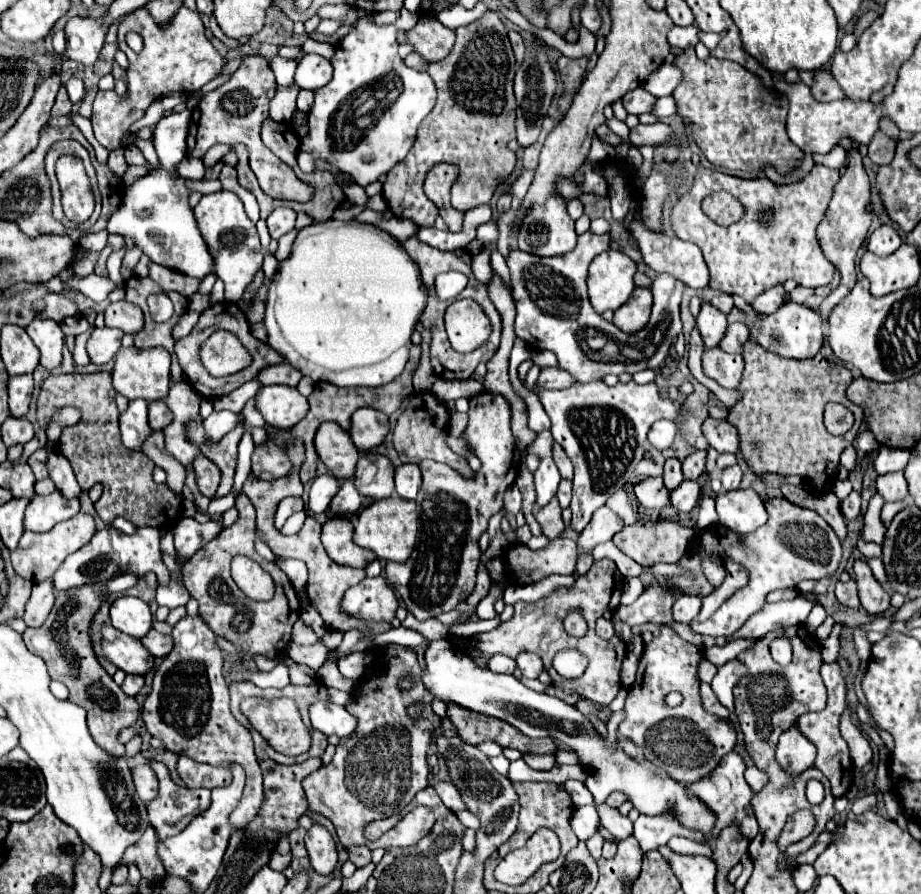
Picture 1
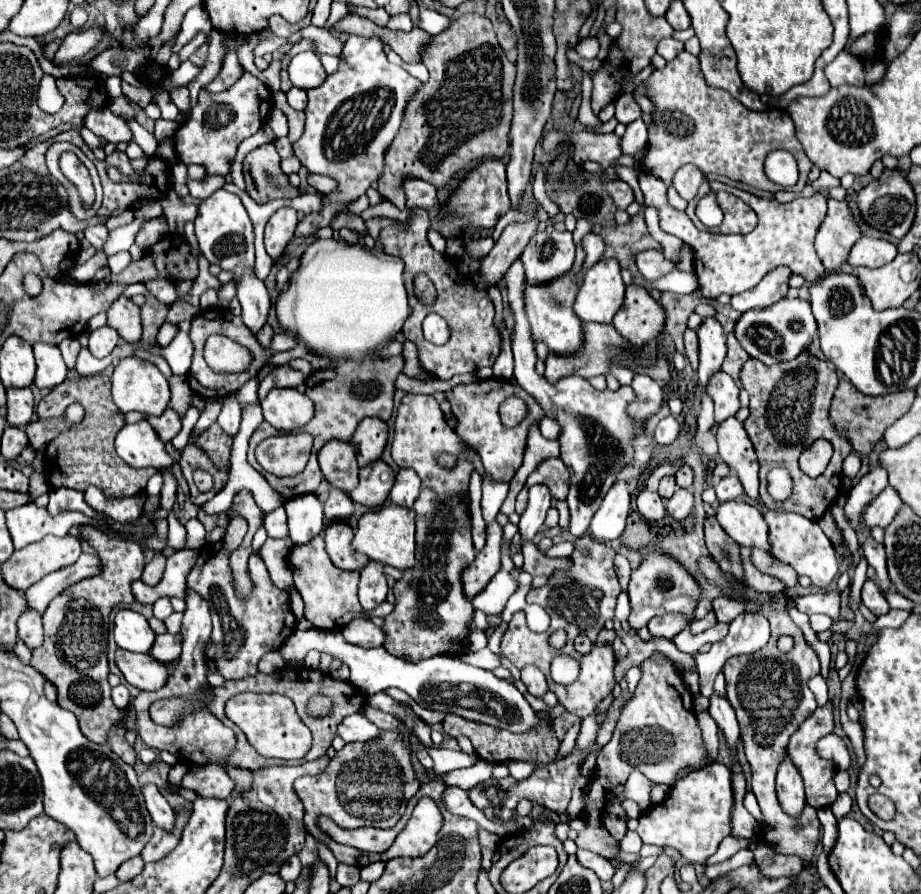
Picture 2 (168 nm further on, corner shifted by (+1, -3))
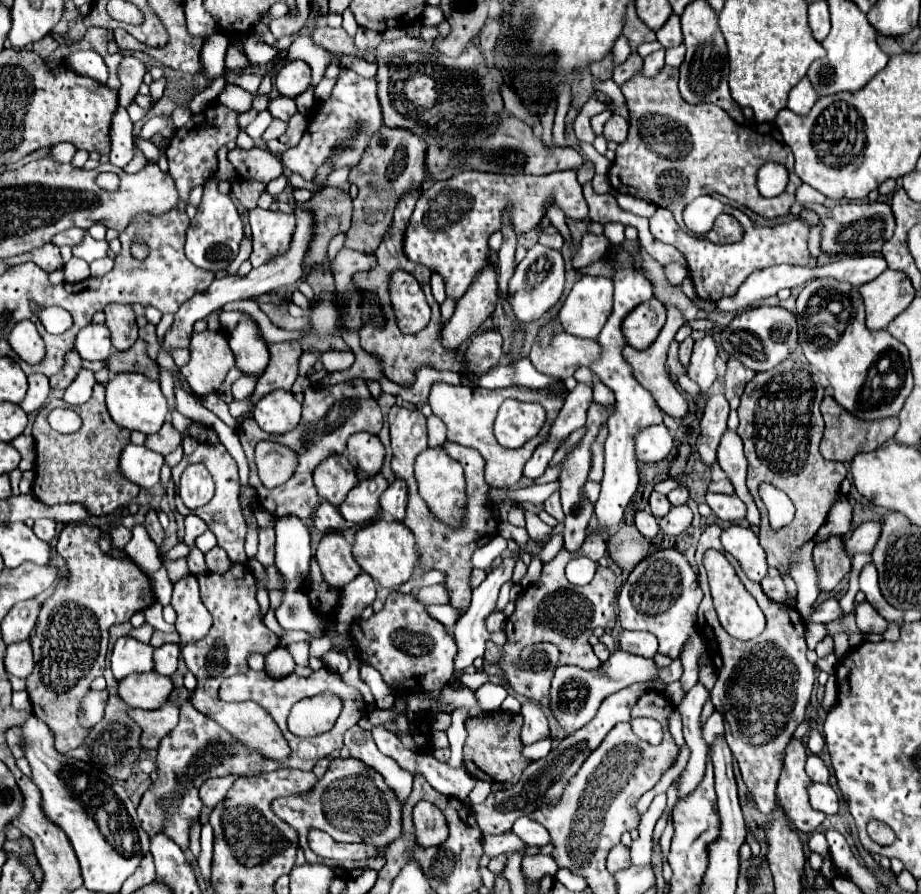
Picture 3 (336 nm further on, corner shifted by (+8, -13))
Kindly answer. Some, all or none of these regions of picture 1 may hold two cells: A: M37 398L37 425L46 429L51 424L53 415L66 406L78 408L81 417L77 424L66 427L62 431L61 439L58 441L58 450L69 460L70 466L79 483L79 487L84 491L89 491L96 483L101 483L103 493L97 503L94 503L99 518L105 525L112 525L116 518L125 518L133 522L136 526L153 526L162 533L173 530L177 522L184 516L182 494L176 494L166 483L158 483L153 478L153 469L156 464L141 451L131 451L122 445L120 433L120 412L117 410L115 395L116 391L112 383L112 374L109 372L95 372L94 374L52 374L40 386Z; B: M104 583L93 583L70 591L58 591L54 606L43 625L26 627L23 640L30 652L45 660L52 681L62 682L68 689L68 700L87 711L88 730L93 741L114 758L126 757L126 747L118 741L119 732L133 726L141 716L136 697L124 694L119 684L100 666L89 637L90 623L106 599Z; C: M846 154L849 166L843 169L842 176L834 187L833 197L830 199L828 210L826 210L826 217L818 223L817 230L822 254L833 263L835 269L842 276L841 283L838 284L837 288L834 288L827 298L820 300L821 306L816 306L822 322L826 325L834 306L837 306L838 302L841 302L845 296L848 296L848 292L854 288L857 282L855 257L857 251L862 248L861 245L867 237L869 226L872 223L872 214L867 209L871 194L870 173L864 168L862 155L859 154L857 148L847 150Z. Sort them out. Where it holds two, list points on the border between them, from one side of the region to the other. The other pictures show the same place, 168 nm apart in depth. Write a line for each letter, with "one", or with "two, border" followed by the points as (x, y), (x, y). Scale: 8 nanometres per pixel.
A: one
B: one
C: one

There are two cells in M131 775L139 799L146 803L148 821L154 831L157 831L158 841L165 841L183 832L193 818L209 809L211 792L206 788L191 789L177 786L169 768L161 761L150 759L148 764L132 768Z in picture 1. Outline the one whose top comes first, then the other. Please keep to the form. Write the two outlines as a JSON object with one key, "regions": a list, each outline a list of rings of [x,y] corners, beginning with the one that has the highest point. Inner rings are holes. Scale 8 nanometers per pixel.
{"regions":[[[[150,759],[148,765],[155,772],[158,779],[157,796],[154,800],[146,803],[148,821],[153,826],[154,831],[157,831],[158,841],[165,841],[167,838],[183,832],[193,818],[209,809],[211,792],[206,788],[191,789],[177,786],[177,783],[173,781],[169,768],[161,761]]],[[[148,764],[131,769],[132,781],[137,795],[143,803],[154,800],[158,793],[158,779]]]]}

